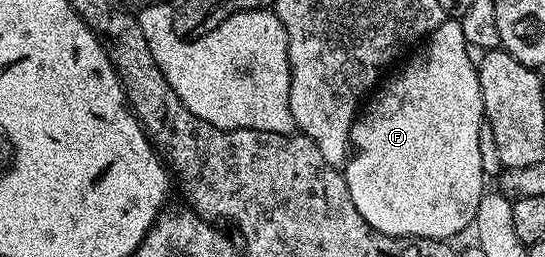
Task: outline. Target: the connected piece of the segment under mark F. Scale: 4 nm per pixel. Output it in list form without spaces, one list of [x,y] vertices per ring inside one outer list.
[[[444,18],[442,25],[419,49],[391,80],[388,78],[366,100],[360,110],[351,127],[354,154],[345,164],[345,178],[357,213],[361,213],[373,229],[386,235],[447,241],[452,238],[450,235],[459,235],[474,224],[478,202],[485,192],[479,144],[481,125],[485,121],[481,85],[458,18]]]

